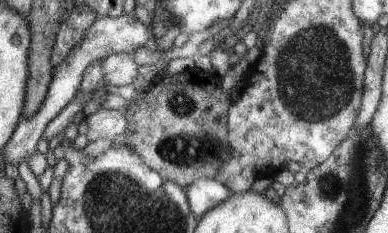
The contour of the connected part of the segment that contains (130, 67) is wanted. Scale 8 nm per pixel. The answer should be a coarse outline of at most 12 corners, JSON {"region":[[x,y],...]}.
{"region":[[131,55],[101,60],[102,80],[113,89],[135,84],[139,77]]}

